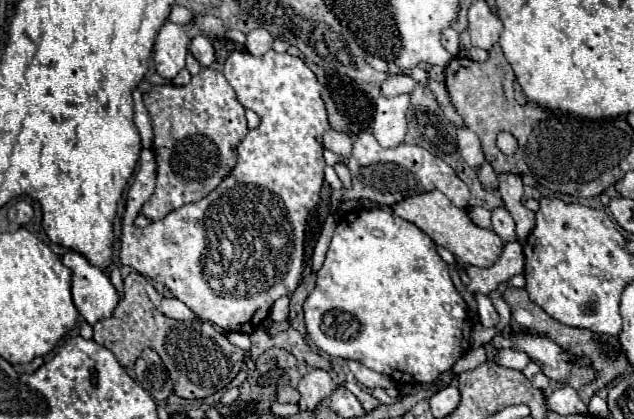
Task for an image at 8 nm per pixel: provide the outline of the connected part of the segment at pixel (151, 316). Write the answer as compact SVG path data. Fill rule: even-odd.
M132 271L124 279L124 295L118 301L110 319L94 325L94 341L110 349L116 359L126 367L134 365L136 357L146 349L154 349L166 369L170 371L174 393L182 399L202 399L224 389L240 371L244 363L244 351L234 347L222 331L204 321L176 321L159 311L162 295L151 281Z

